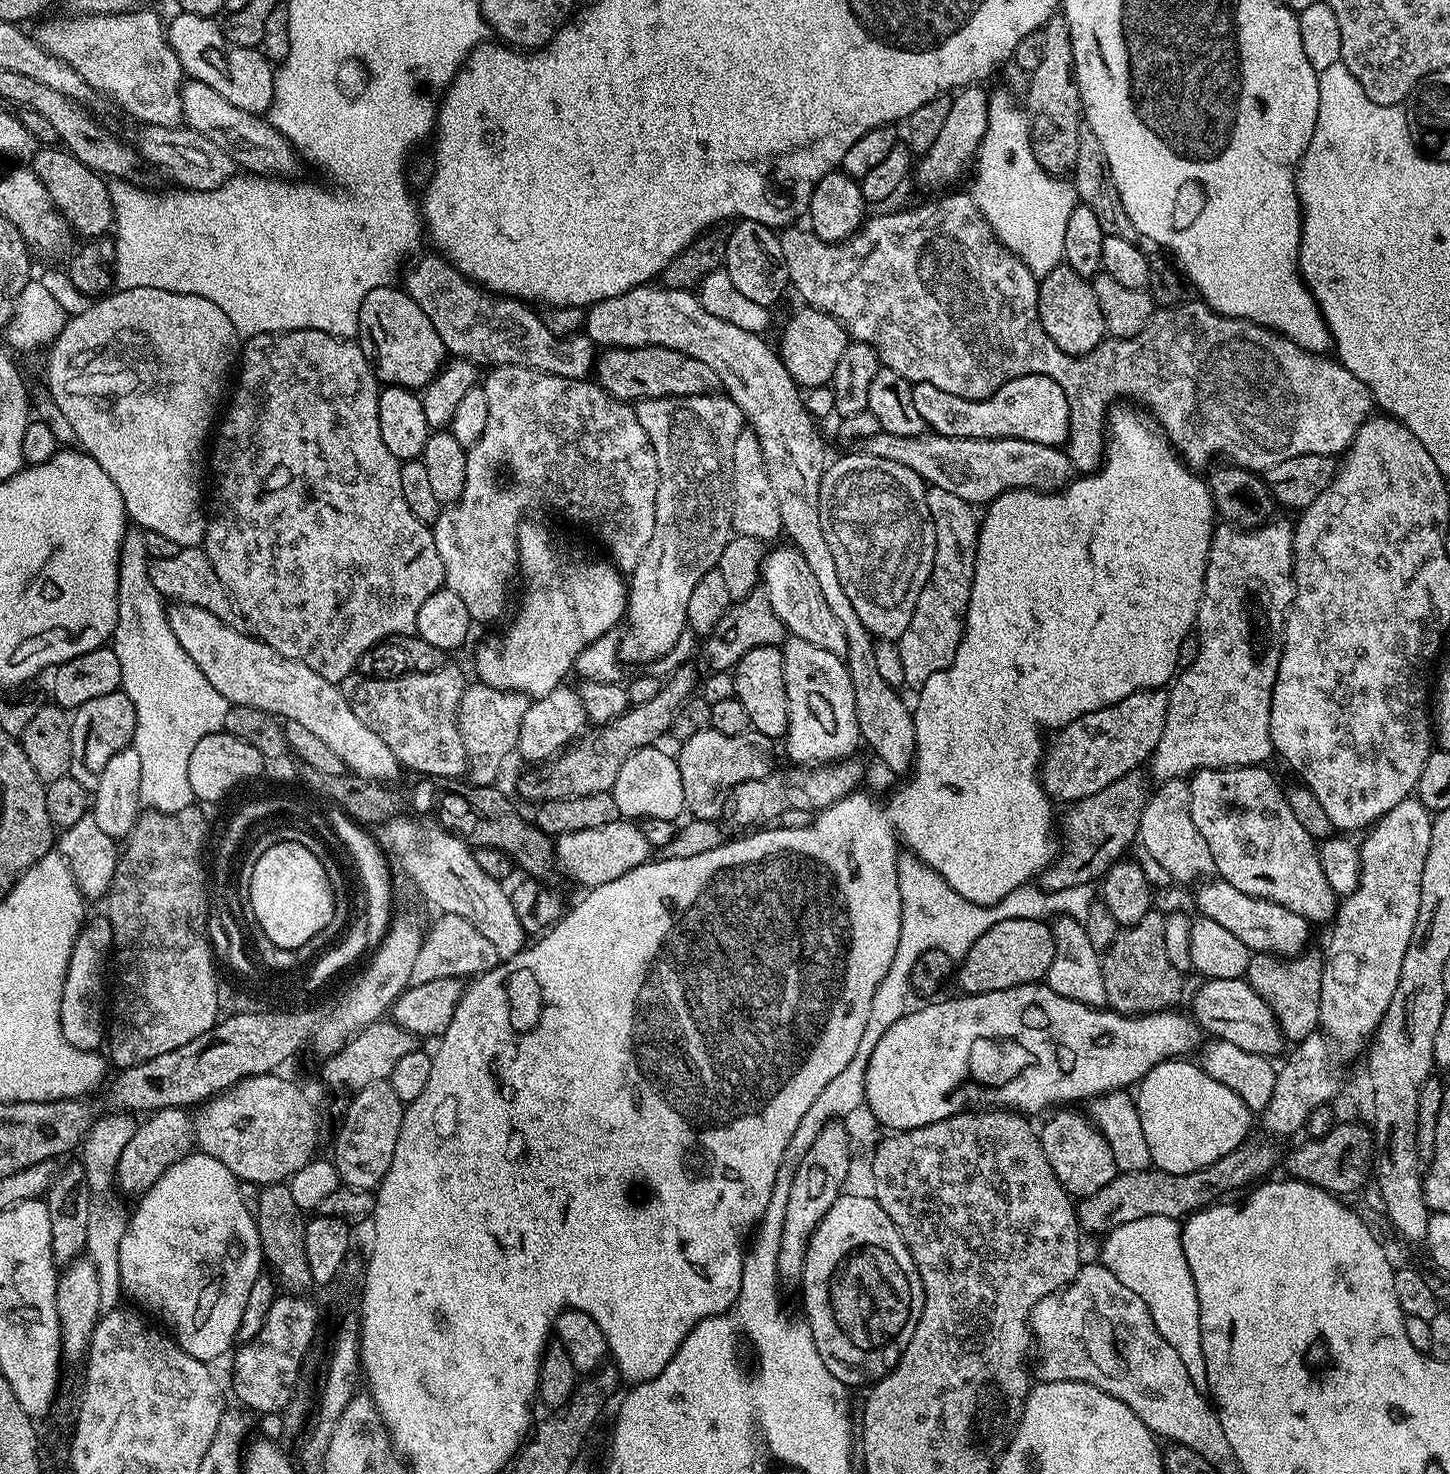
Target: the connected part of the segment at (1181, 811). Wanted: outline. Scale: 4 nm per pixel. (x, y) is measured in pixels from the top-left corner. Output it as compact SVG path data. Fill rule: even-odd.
M1181 778L1166 780L1148 797L1148 803L1142 810L1138 844L1143 851L1154 858L1172 875L1173 881L1203 881L1215 873L1214 858L1210 854L1210 846L1206 846L1206 838L1198 834L1198 826L1194 826L1194 818L1190 818L1189 781Z

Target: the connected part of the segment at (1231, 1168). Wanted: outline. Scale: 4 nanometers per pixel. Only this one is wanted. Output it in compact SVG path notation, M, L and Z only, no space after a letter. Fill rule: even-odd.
M1247 1139L1245 1142L1206 1168L1194 1170L1192 1173L1174 1174L1159 1170L1142 1172L1120 1172L1102 1190L1083 1197L1075 1205L1076 1223L1085 1233L1113 1232L1118 1226L1126 1226L1126 1222L1138 1222L1138 1218L1170 1218L1180 1220L1208 1205L1215 1203L1220 1196L1230 1190L1236 1190L1246 1184L1251 1185L1268 1175L1281 1163L1282 1152L1271 1141Z

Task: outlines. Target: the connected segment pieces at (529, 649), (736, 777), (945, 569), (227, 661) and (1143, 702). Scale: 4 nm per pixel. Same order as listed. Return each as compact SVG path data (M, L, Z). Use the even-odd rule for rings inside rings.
M528 522L521 523L520 529L516 532L516 549L518 550L518 558L520 559L518 565L518 576L522 581L524 579L524 597L520 600L520 613L513 618L508 624L508 629L505 632L500 632L497 636L488 636L476 648L476 676L475 679L479 683L486 686L494 686L503 692L521 692L523 696L529 698L539 698L550 694L550 690L561 687L562 682L567 678L568 674L573 671L575 666L575 659L582 650L586 649L590 643L595 639L601 638L607 632L613 631L617 627L616 623L623 621L626 616L626 609L628 607L628 589L625 581L622 579L622 573L615 564L604 560L583 560L580 556L575 556L572 552L560 552L560 548L556 544L552 544L552 536L540 524L528 524Z
M711 726L691 736L679 745L678 763L684 803L695 819L711 820L716 816L716 803L720 795L731 793L733 788L744 782L766 778L774 771L772 764L773 741L762 733L749 730L737 736L718 734Z
M929 487L926 506L934 522L934 566L926 586L922 586L922 594L918 594L910 626L906 626L898 641L904 684L912 690L920 689L930 674L938 674L938 670L950 666L958 650L964 633L970 586L974 582L974 562L980 533L977 509L950 494L950 490Z
M173 603L168 608L170 630L174 630L174 638L190 654L190 658L206 674L206 682L226 698L229 705L250 706L263 712L270 712L284 722L298 722L305 730L314 734L316 744L325 746L348 768L353 775L366 777L367 780L390 782L402 770L402 766L394 758L393 751L378 737L350 708L342 695L339 685L330 683L322 674L314 674L310 666L302 666L302 662L294 662L282 654L278 654L268 644L256 639L255 635L244 630L237 630L224 624L214 614L202 610L198 606Z
M1146 688L1142 692L1135 692L1118 702L1097 712L1087 712L1085 716L1078 717L1064 728L1055 733L1052 741L1047 741L1042 752L1040 766L1040 780L1044 783L1053 801L1068 800L1075 802L1086 798L1090 794L1098 794L1098 790L1106 790L1110 782L1118 782L1126 773L1141 767L1140 763L1147 761L1158 746L1162 738L1162 730L1166 726L1168 713L1168 692L1164 688Z

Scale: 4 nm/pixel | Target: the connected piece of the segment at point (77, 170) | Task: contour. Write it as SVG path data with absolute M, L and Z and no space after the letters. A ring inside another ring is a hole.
M59 147L43 148L35 153L30 167L42 182L42 186L46 186L54 206L79 235L81 232L84 238L103 237L107 233L104 231L113 227L112 203L105 177L78 162L78 158L74 158L67 150Z

